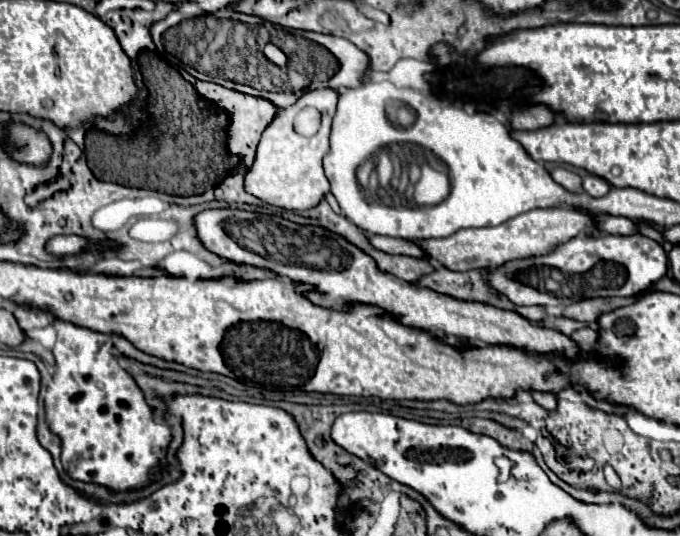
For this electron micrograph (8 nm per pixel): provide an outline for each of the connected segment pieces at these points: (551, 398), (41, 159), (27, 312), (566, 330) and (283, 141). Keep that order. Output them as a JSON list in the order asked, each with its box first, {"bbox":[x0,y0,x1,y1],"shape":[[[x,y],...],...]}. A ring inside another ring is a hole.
[{"bbox":[531,389,557,409],"shape":[[[531,389],[531,395],[533,399],[545,407],[545,409],[555,409],[555,403],[557,403],[557,395],[555,393],[545,393],[545,391],[537,391],[537,389]]]},{"bbox":[7,125,51,165],"shape":[[[11,125],[7,137],[7,151],[19,163],[43,165],[51,155],[51,145],[41,131],[35,131],[27,125]]]},{"bbox":[13,305,51,331],"shape":[[[15,305],[13,315],[15,315],[15,319],[23,331],[47,327],[51,323],[51,317],[47,313],[41,313],[41,309],[25,309],[25,305]]]},{"bbox":[553,316,585,336],"shape":[[[560,316],[556,317],[553,328],[561,331],[567,336],[570,336],[575,330],[584,326],[585,324],[582,322]]]},{"bbox":[245,89,337,211],"shape":[[[315,89],[303,93],[291,107],[275,115],[267,125],[263,139],[257,147],[257,157],[251,169],[245,173],[245,189],[263,199],[269,205],[283,207],[287,211],[303,211],[315,207],[329,191],[329,181],[325,177],[321,159],[329,151],[329,129],[337,105],[337,93],[333,89]],[[315,107],[321,113],[321,127],[315,135],[305,137],[295,131],[295,117],[301,109]]]}]

